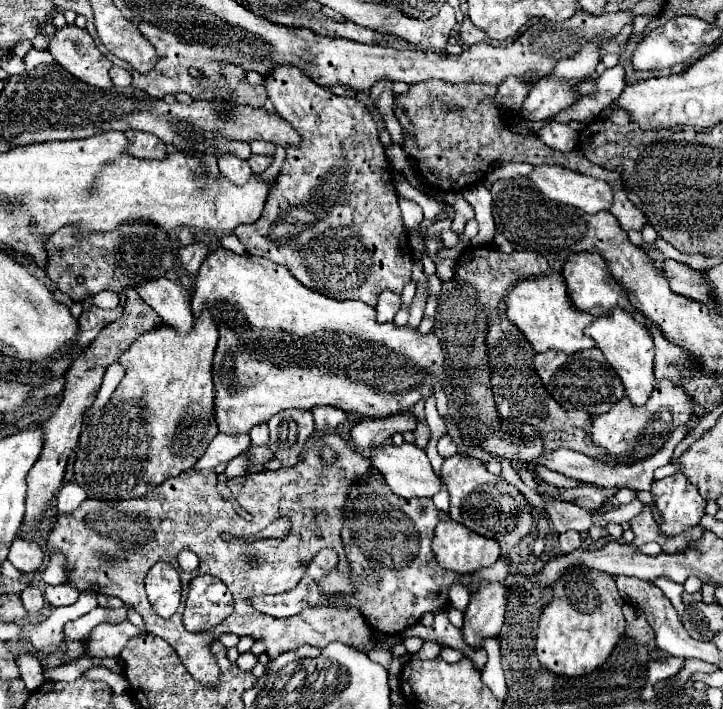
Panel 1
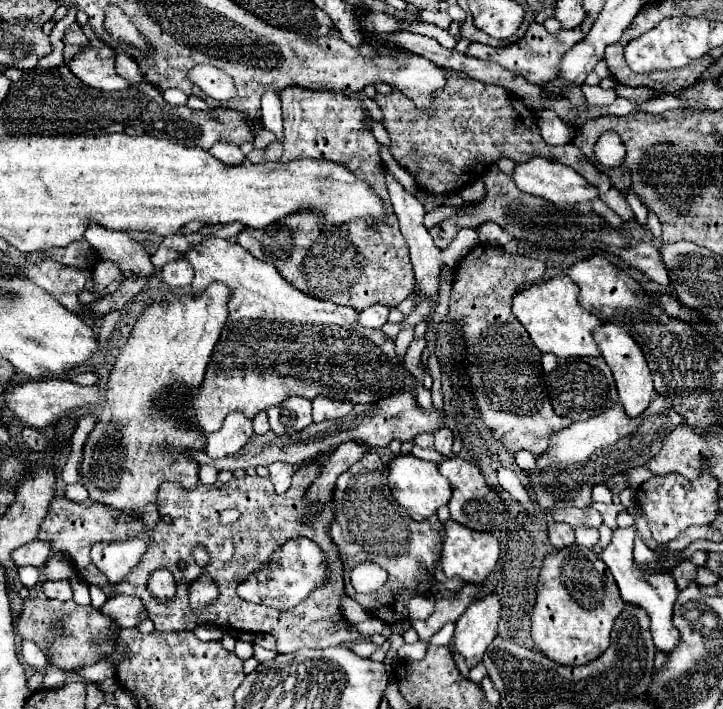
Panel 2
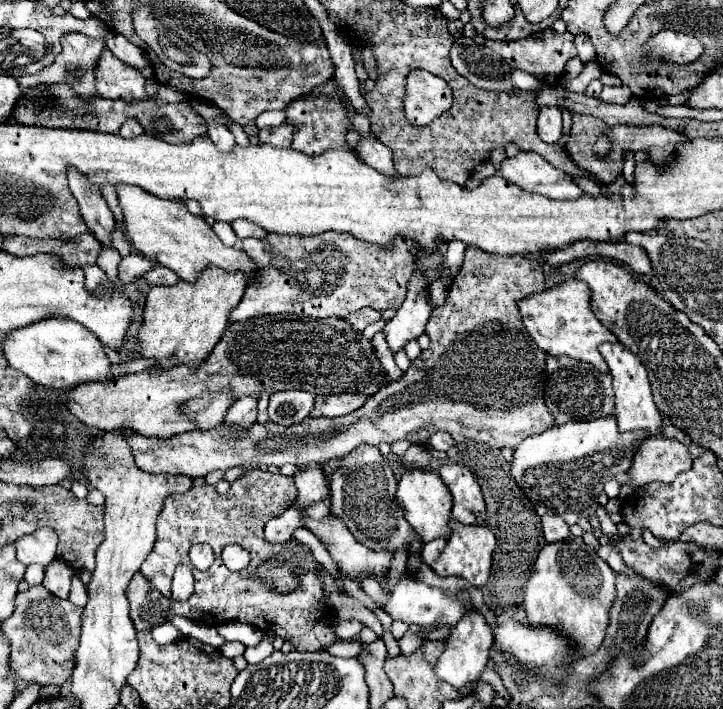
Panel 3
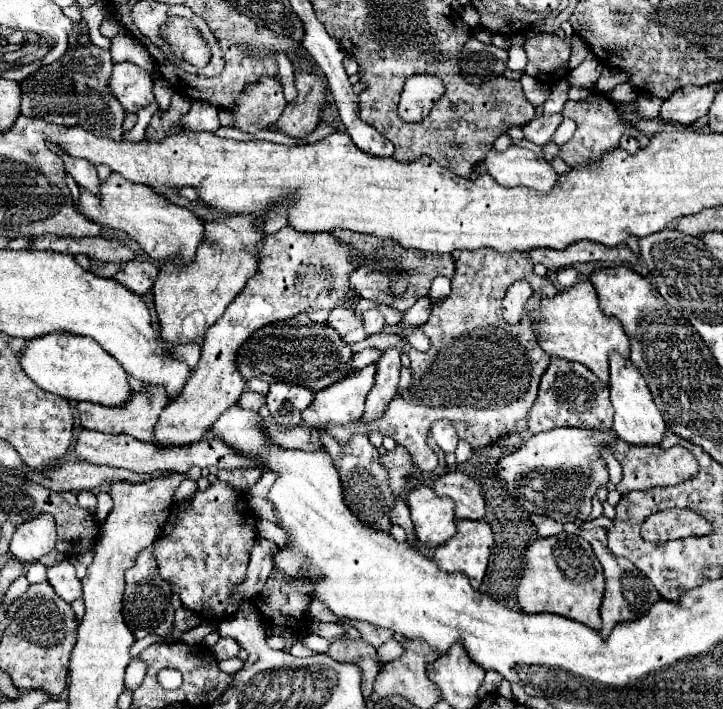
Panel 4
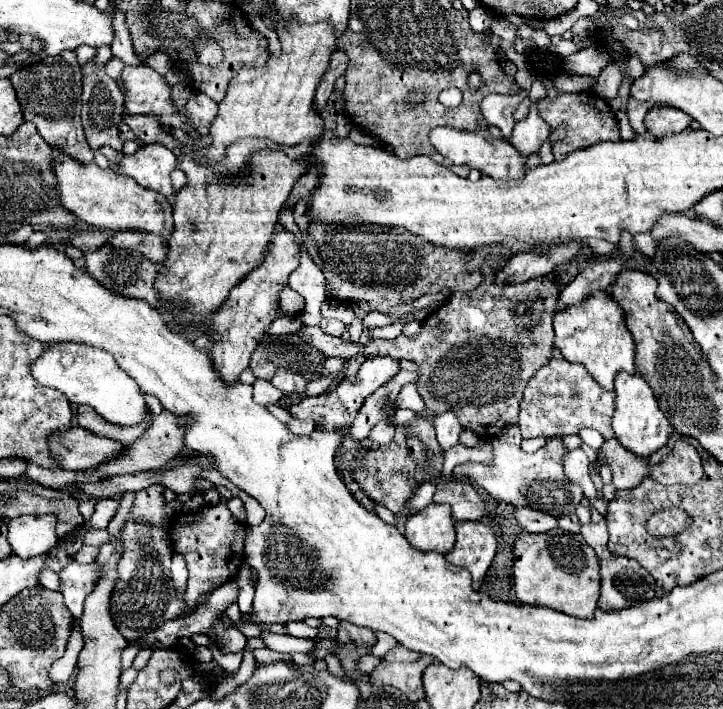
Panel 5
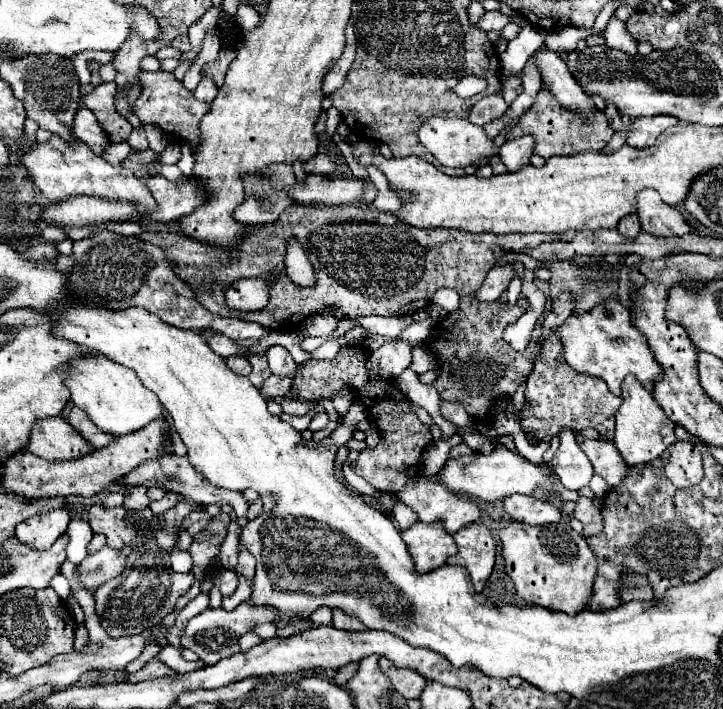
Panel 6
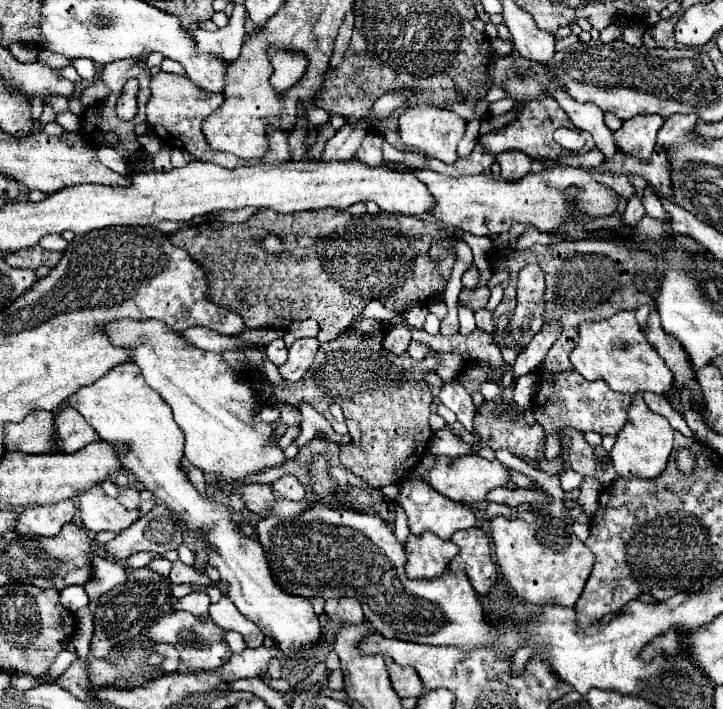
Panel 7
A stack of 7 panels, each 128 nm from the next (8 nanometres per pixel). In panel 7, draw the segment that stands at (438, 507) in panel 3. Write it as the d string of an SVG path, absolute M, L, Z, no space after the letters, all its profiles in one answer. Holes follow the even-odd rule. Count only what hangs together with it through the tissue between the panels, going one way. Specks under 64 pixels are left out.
M424 532L424 536L408 536L404 548L408 556L404 568L410 578L436 578L458 554L454 542L444 542L432 532Z

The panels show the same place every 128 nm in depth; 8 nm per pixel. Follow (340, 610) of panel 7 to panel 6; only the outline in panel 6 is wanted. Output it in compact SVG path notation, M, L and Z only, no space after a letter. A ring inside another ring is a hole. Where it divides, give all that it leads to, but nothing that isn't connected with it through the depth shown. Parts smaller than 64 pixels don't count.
M332 610L334 612L334 626L336 628L340 628L340 630L352 630L352 632L360 632L360 630L364 630L364 624L360 624L360 620L358 618L352 618L352 616L346 616L344 612L340 612L340 610Z

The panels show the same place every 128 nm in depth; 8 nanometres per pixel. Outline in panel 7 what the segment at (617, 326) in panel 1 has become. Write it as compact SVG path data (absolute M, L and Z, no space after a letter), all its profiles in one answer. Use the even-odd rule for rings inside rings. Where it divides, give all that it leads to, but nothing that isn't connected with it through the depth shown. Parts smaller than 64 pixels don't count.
M636 392L632 396L632 404L628 406L628 420L616 434L616 444L610 452L616 474L620 478L632 478L632 476L656 478L658 474L662 474L662 470L668 464L668 456L672 452L672 442L674 442L674 430L668 424L668 420L664 416L652 412L646 406L642 394Z

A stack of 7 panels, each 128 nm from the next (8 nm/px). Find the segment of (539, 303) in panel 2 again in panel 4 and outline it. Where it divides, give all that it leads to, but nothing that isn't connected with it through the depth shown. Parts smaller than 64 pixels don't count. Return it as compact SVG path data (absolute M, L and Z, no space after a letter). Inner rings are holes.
M588 280L576 282L572 288L558 292L554 298L542 300L528 316L532 324L536 324L536 340L546 354L588 366L600 380L604 380L604 384L608 384L608 354L620 352L626 358L630 356L630 342L628 336L624 336L622 324L600 312L598 296Z

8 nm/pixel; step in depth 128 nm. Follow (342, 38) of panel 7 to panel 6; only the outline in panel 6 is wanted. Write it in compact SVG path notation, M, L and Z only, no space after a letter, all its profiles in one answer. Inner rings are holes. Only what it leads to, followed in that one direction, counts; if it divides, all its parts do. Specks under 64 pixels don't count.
M346 28L346 46L344 46L344 52L340 56L340 60L334 64L334 68L326 74L324 82L322 82L322 92L328 96L332 92L336 92L344 80L346 80L346 74L350 70L350 64L354 60L354 54L356 54L356 36L354 36L354 28Z

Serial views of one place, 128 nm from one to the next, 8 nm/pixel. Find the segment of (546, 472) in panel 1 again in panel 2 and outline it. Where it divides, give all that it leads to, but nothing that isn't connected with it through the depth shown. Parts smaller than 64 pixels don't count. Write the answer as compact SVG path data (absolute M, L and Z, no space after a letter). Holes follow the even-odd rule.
M520 450L514 454L515 462L521 470L536 469L535 456L527 450Z

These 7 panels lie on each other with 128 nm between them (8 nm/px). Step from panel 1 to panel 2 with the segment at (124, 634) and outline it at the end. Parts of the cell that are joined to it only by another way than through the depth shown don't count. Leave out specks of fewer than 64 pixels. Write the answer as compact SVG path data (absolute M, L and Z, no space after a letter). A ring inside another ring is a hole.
M28 598L18 618L16 632L22 640L34 640L40 650L50 656L50 662L64 670L96 664L100 658L110 656L114 650L112 620L100 614L96 608L80 606L74 600L60 602L48 598Z

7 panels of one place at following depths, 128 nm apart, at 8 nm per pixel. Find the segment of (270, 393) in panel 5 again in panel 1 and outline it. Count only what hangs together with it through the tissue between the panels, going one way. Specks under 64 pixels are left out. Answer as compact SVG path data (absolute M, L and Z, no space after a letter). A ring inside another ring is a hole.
M218 434L210 442L210 446L208 446L206 454L200 458L200 462L196 462L194 470L210 470L210 468L216 468L222 462L230 462L232 458L242 454L248 446L250 446L248 434L236 434L236 436Z

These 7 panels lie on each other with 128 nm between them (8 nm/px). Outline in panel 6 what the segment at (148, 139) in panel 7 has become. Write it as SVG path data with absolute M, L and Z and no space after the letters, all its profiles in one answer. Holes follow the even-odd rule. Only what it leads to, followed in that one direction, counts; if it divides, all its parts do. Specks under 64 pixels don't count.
M138 126L132 130L130 138L128 138L132 150L146 150L148 148L148 140L146 140L146 132L144 132L144 126Z

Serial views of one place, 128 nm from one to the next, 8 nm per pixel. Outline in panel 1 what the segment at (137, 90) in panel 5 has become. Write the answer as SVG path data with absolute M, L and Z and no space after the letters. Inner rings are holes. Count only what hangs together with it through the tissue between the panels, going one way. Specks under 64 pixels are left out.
M66 24L48 40L48 52L64 70L68 70L78 80L98 88L112 86L108 78L108 68L112 62L104 58L86 30Z

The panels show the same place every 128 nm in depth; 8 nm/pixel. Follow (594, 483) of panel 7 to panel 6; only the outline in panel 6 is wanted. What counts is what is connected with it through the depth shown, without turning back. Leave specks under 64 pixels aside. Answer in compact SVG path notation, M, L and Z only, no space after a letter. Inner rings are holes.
M580 496L576 502L576 510L574 510L574 518L578 518L584 524L584 532L582 536L598 536L604 530L604 522L602 522L602 514L600 510L592 504L590 498Z

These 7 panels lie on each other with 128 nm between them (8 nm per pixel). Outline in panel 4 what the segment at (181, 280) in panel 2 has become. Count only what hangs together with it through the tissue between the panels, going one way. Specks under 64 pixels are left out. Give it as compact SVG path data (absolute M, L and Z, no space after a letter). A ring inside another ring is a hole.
M130 260L130 262L122 264L122 270L114 276L114 280L124 284L128 290L144 296L152 288L152 284L158 276L158 270L160 270L158 264L142 262L142 260Z

